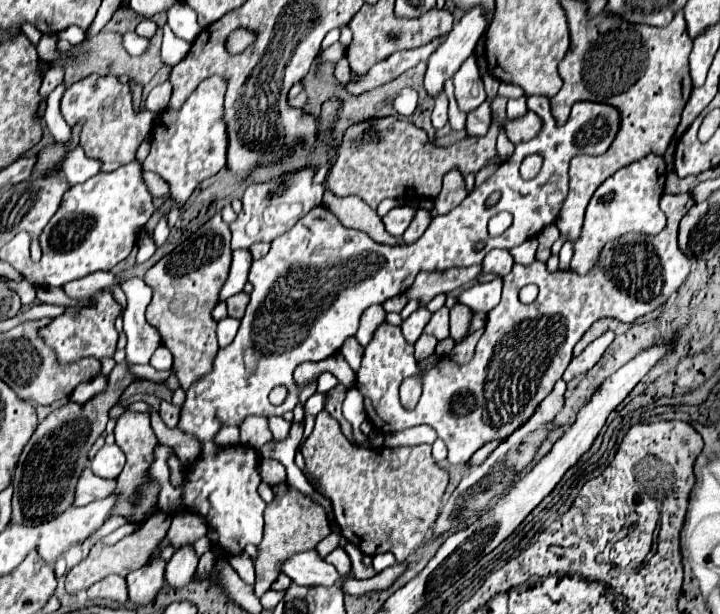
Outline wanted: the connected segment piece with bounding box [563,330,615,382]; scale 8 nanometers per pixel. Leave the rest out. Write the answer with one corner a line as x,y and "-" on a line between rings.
607,330
603,336
599,336
597,340
593,340
579,356
575,356
575,358
571,360
571,364
567,366
567,370
565,370
565,374
563,374
563,380
569,382
569,380
573,380
573,378
579,376
579,374
589,372
589,370
599,362
599,358
601,358
603,352
607,350
607,346
613,342
613,338
615,338
613,330

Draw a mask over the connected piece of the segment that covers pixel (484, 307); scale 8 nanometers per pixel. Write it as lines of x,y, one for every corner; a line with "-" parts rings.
497,277
490,282
477,284
465,290
457,296
457,299
460,303
469,306
475,312
488,313
499,303
502,288
502,278

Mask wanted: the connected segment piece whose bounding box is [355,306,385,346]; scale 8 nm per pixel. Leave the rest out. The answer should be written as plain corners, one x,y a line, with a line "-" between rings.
369,306
369,308
361,314
361,322
359,322
359,328
357,328
357,334
355,334
355,338
359,340
361,346
365,346
365,344
371,340
375,328
377,328
383,320
385,320
385,310
383,310
381,306

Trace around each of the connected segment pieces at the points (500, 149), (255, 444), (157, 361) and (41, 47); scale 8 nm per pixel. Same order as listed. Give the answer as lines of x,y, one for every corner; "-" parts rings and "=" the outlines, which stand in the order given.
505,124
501,125
496,143
497,153
502,160
506,160
508,157
510,157
515,149
515,145
506,136
504,126
=
247,416
239,426
239,430
241,430
241,444
251,446
255,450
259,450
263,444
271,440
269,418
265,416
=
159,346
159,348
155,350
155,354
153,354
153,358
151,358
149,364
151,364
155,370
169,370
171,364
173,364
173,356
171,356
171,352
169,352
165,346
=
43,34
43,38
37,44
37,52
39,52
39,58
45,64
55,60
57,54
59,54
59,50
57,50
57,36
55,34

